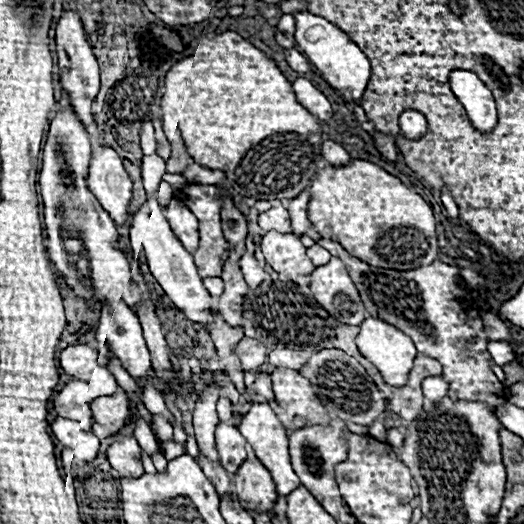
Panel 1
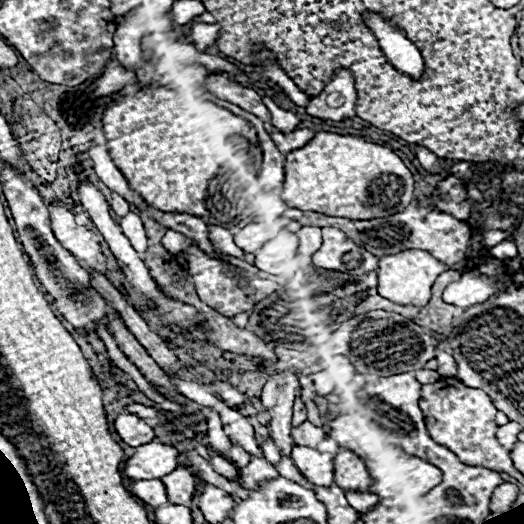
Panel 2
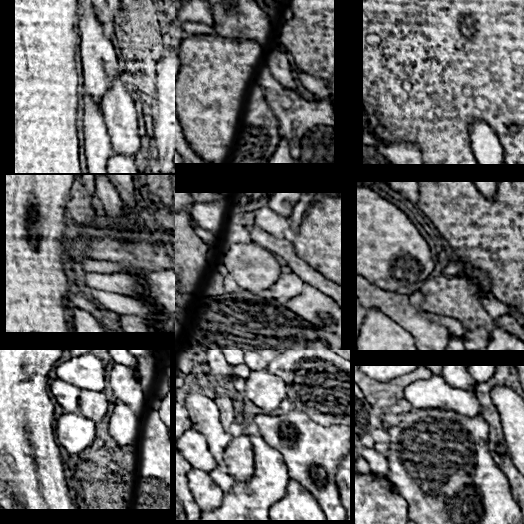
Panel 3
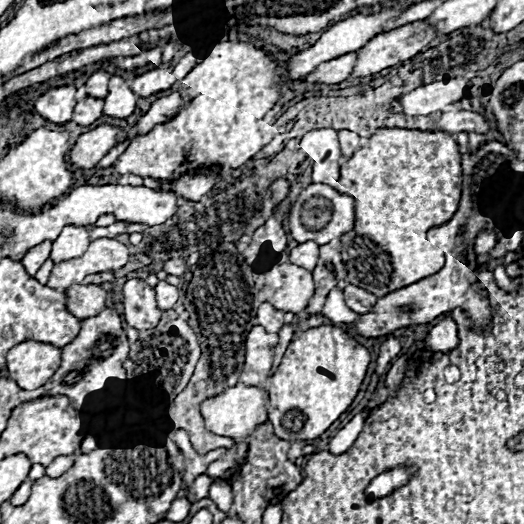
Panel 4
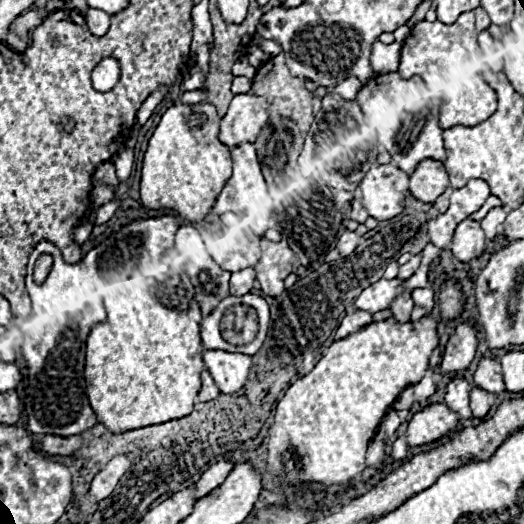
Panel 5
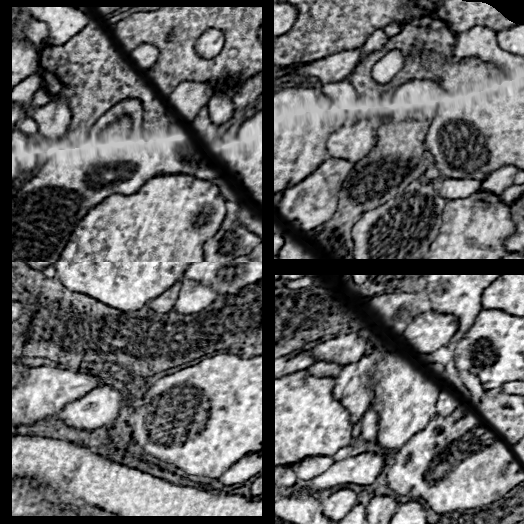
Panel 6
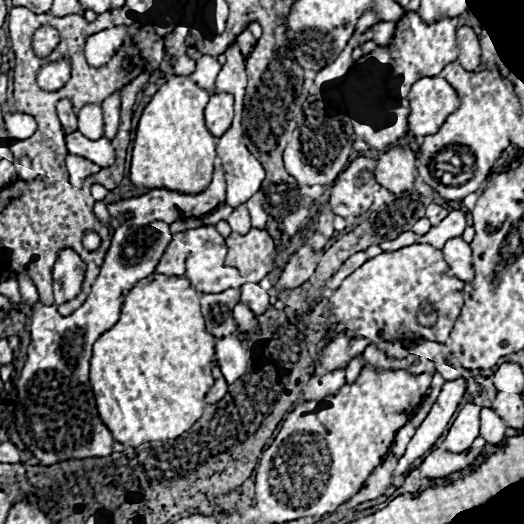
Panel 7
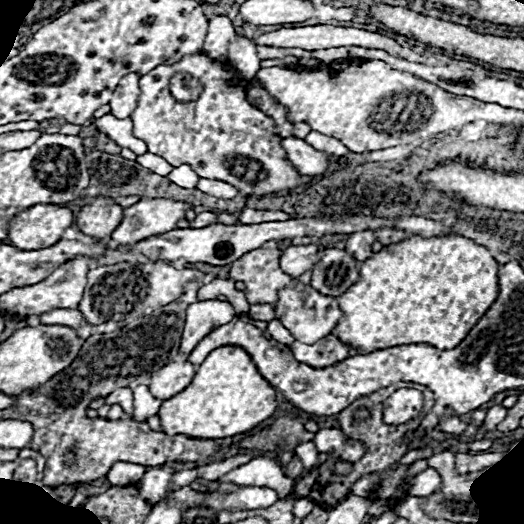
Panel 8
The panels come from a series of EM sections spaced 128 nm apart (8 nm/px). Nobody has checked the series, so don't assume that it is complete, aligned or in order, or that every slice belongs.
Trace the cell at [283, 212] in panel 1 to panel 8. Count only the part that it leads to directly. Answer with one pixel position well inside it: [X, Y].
[294, 261]

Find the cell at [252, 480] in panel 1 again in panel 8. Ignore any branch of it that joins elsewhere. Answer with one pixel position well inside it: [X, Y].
[99, 218]

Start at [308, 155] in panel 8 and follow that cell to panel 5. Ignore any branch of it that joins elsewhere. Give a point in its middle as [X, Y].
[373, 298]

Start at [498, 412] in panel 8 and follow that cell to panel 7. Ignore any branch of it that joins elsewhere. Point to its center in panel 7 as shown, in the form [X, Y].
[2, 350]

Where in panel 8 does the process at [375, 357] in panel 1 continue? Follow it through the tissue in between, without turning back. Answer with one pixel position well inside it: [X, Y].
[174, 376]

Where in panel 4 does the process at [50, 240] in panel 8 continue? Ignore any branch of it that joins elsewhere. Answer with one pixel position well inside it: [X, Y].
[31, 365]

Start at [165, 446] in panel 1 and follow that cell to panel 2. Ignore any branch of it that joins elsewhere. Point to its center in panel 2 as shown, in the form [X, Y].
[259, 469]

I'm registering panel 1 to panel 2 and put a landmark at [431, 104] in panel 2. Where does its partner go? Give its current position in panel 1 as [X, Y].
[485, 191]

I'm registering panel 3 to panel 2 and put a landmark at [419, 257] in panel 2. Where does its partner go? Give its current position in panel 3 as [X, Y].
[403, 338]

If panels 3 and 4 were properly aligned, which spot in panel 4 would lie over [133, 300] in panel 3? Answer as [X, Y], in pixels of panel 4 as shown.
[192, 127]

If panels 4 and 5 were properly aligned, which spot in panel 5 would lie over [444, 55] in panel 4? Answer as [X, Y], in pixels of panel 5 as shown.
[134, 501]

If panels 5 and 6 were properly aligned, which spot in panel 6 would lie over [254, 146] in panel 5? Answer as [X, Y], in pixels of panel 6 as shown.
[346, 174]

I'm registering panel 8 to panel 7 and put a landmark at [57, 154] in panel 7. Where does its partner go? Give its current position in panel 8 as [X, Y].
[310, 474]

